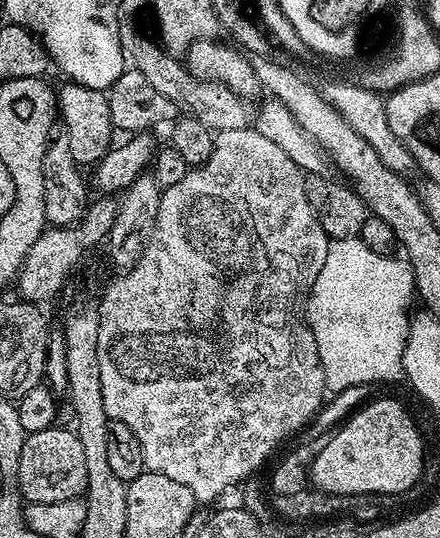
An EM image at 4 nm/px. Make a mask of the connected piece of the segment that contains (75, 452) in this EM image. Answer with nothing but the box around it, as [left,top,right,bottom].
[18,424,89,504]

